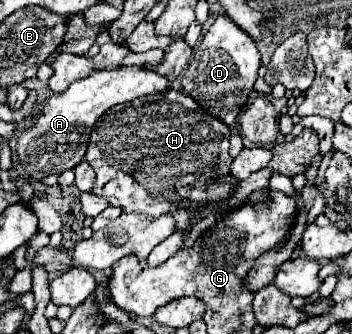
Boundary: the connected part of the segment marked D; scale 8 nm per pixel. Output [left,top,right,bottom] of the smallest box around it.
[182,16,260,128]

